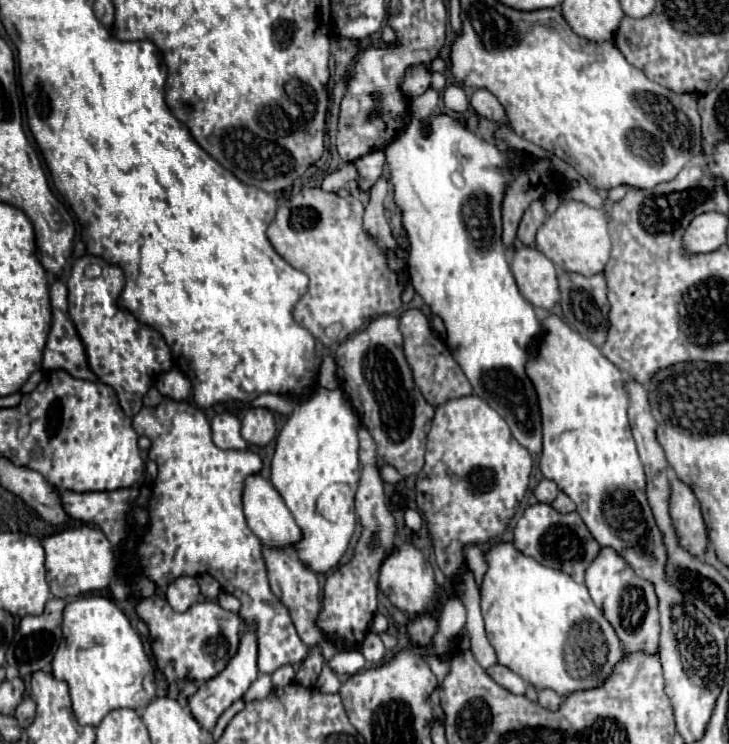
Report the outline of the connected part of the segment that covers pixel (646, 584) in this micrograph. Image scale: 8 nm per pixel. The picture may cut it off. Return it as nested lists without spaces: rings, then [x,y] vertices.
[[[601,547],[599,555],[591,561],[591,565],[585,571],[585,585],[595,605],[601,607],[605,617],[615,627],[625,653],[639,649],[655,653],[661,627],[659,627],[657,595],[651,581],[635,575],[633,567],[613,547]]]

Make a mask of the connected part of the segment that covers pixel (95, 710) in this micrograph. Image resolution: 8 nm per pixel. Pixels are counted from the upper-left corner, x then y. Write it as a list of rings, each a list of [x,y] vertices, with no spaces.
[[[101,595],[77,597],[63,613],[63,641],[53,657],[53,675],[67,681],[79,725],[97,727],[113,709],[141,709],[155,697],[155,669],[125,613]]]

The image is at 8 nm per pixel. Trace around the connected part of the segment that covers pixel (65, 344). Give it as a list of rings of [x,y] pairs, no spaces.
[[[51,281],[51,309],[53,325],[43,351],[45,369],[65,369],[77,379],[97,381],[95,373],[87,365],[83,341],[67,313],[67,287],[63,281]]]

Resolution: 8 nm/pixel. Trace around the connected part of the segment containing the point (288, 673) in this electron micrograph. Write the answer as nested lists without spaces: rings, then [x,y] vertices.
[[[283,665],[283,667],[279,667],[279,669],[271,675],[275,687],[283,687],[283,685],[293,683],[293,677],[295,677],[295,669],[293,669],[291,665]]]

